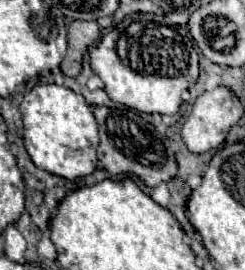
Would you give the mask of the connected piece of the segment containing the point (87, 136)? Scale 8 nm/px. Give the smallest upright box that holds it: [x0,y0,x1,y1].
[21,84,97,180]

